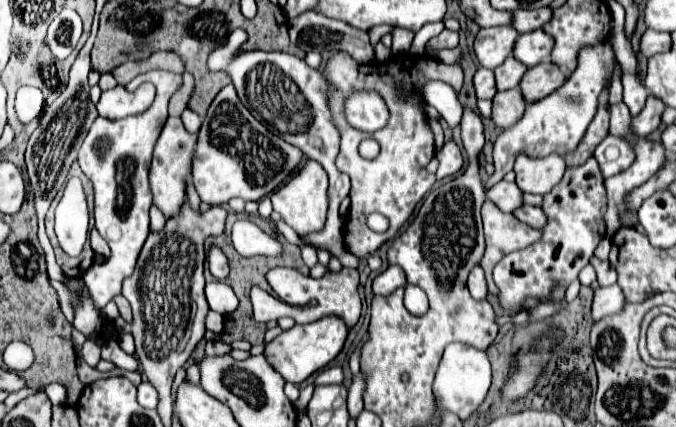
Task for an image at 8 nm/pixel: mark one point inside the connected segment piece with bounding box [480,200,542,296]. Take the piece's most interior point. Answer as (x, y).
(504, 233)

